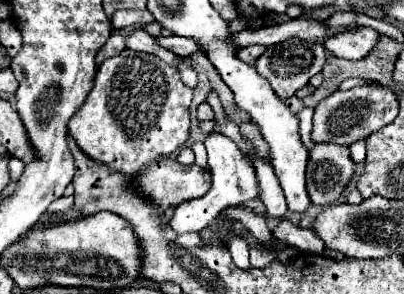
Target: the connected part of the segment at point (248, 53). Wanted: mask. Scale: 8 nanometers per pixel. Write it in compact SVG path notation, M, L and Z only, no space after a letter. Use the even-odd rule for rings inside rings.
M252 45L252 47L244 47L244 49L238 49L238 55L236 57L240 57L244 63L248 63L248 65L254 65L256 63L256 59L262 55L266 51L266 47L264 45Z

